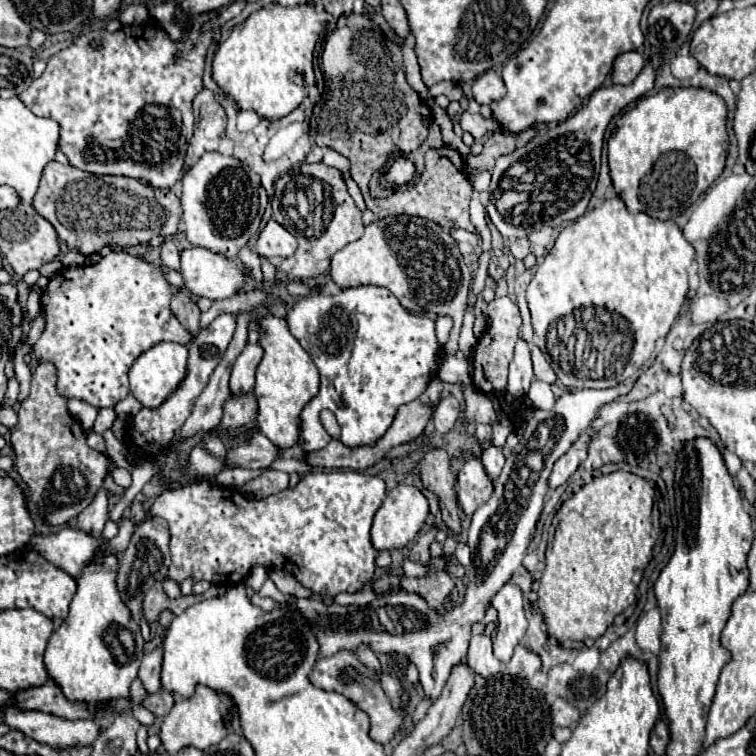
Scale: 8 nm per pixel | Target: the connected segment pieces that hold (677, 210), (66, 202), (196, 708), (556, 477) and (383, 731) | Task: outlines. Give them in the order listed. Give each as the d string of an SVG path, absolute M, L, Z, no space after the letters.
M664 88L654 96L646 96L646 98L638 100L638 104L632 110L626 110L622 114L622 118L616 122L616 132L608 140L608 166L610 166L610 178L612 178L612 184L614 184L614 190L624 200L628 212L632 212L632 214L644 212L644 214L648 214L652 218L658 218L658 220L672 220L678 214L682 214L686 208L690 208L698 200L698 196L722 174L724 162L726 162L726 152L728 152L726 144L728 144L726 104L720 96L716 96L714 92L702 90L702 88Z
M56 160L48 162L34 196L34 208L58 232L58 238L80 254L90 256L106 244L136 246L154 236L172 236L182 218L180 198L172 190L152 188L144 180L124 176L96 176Z
M198 684L194 690L194 696L184 698L184 700L176 700L174 708L170 710L170 714L162 722L160 740L162 740L162 746L166 748L168 754L176 754L178 750L182 750L186 746L206 750L206 748L218 744L224 736L228 736L232 732L240 732L238 708L236 708L234 700L224 692L216 692L208 686Z
M580 438L572 444L572 448L560 458L556 460L552 474L548 476L548 490L556 490L558 486L562 486L578 468L578 464L586 458L586 446L588 446L590 438Z
M340 650L334 656L318 660L310 672L310 680L312 680L312 684L316 684L316 688L324 688L326 692L338 692L338 694L346 696L348 700L352 700L362 712L366 712L370 718L368 734L372 740L376 740L380 744L388 744L392 740L394 732L402 728L402 712L392 708L392 704L388 702L386 694L380 688L378 676L370 668L366 668L354 652Z

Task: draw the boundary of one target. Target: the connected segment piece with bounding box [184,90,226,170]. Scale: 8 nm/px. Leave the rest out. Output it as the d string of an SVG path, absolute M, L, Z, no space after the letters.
M200 90L192 100L192 108L196 122L194 122L194 136L186 150L184 170L192 168L192 164L196 164L196 160L204 152L218 150L220 138L224 136L226 130L226 114L210 90Z

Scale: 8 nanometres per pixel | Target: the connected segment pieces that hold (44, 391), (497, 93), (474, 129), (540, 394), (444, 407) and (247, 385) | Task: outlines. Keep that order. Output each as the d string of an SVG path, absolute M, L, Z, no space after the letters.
M40 364L32 372L30 396L20 404L18 410L18 424L12 430L10 444L16 454L16 470L26 482L30 490L30 498L38 506L38 514L48 526L66 524L70 518L76 518L96 496L102 488L102 480L108 474L108 458L86 444L86 434L82 426L70 416L66 408L66 398L56 390L56 368L52 364Z
M494 70L480 74L472 84L472 95L478 104L498 102L504 98L504 92L506 92L506 86Z
M462 112L460 126L464 132L470 132L474 136L474 140L480 140L482 136L500 130L500 126L494 118L482 118L480 114L470 114L470 112Z
M534 380L528 392L528 400L532 402L534 408L542 408L542 410L550 410L554 406L554 394L552 394L551 385L542 382L542 380Z
M448 396L436 404L432 420L434 420L436 430L446 434L454 428L454 422L458 420L458 416L460 416L460 402L454 396Z
M248 344L242 354L236 358L236 364L232 366L230 374L230 392L232 396L240 396L246 392L252 392L254 388L254 372L258 362L262 360L262 348L258 344Z

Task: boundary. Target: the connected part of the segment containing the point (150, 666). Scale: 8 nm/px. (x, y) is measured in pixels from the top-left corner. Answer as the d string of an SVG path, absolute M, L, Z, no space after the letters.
M162 646L146 654L140 664L138 678L144 682L144 688L148 690L148 694L154 694L160 690L160 666L162 666Z

